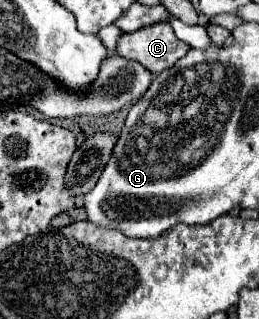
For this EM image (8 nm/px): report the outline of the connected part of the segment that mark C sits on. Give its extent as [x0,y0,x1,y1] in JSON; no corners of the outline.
[116,21,190,75]

